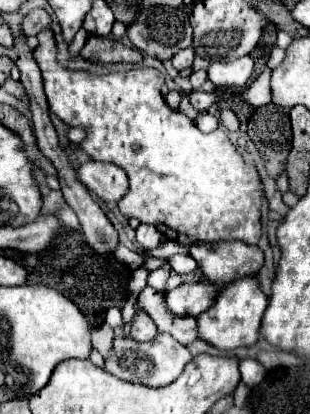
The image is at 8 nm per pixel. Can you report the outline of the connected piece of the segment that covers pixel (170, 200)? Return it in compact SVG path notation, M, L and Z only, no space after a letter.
M50 28L38 34L38 48L34 60L40 66L44 78L44 90L50 104L50 112L56 114L68 126L80 126L86 138L78 144L82 152L100 162L112 162L120 166L128 176L128 192L118 200L118 208L126 218L138 218L144 224L158 228L162 236L172 242L192 246L196 242L222 242L242 240L246 244L258 244L260 240L260 206L262 206L262 182L256 168L248 166L234 144L228 140L222 128L204 134L182 112L168 108L160 88L164 74L156 68L136 68L128 72L90 74L84 70L70 70L58 62L58 46Z

